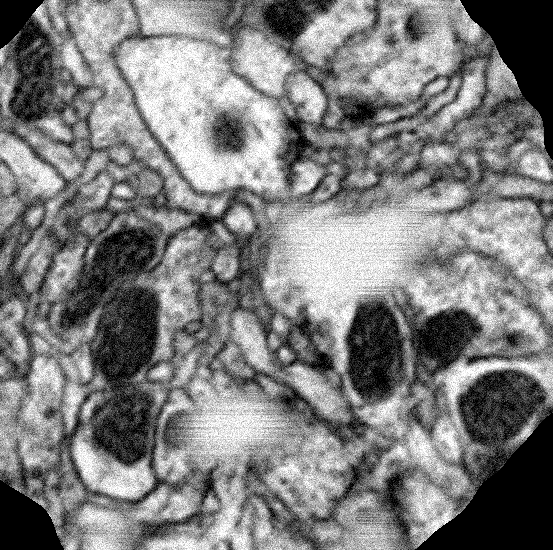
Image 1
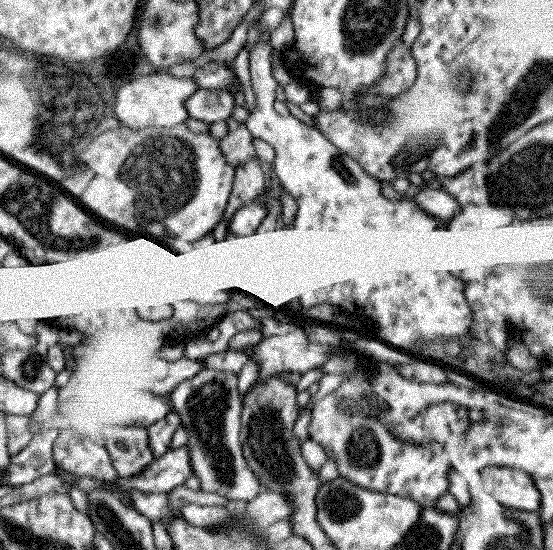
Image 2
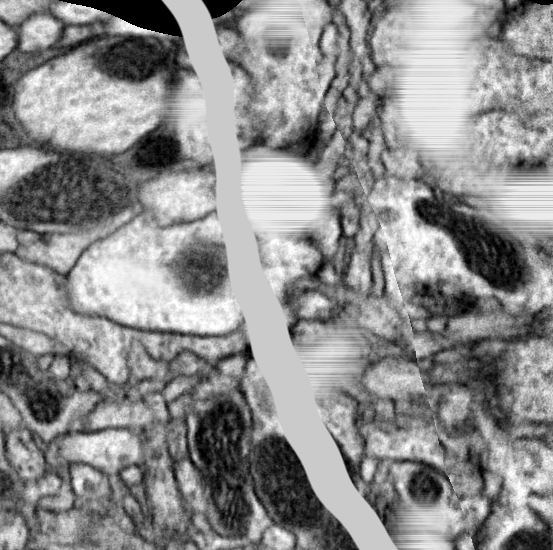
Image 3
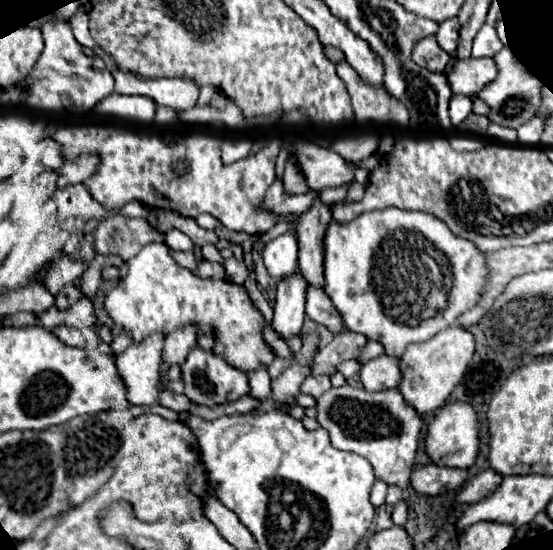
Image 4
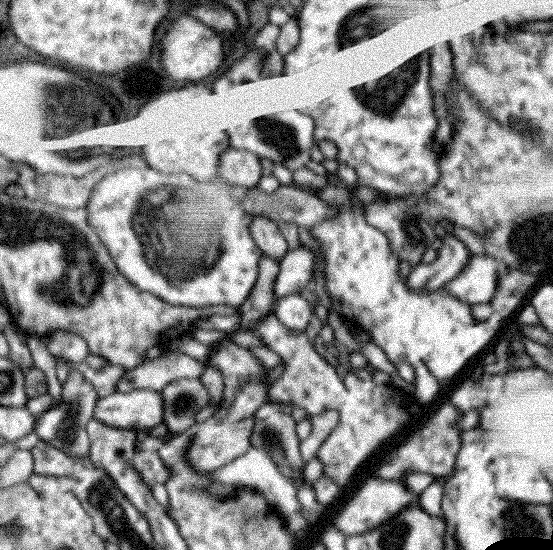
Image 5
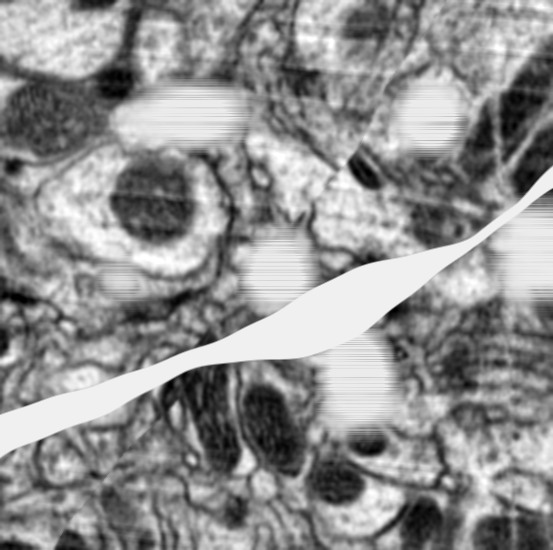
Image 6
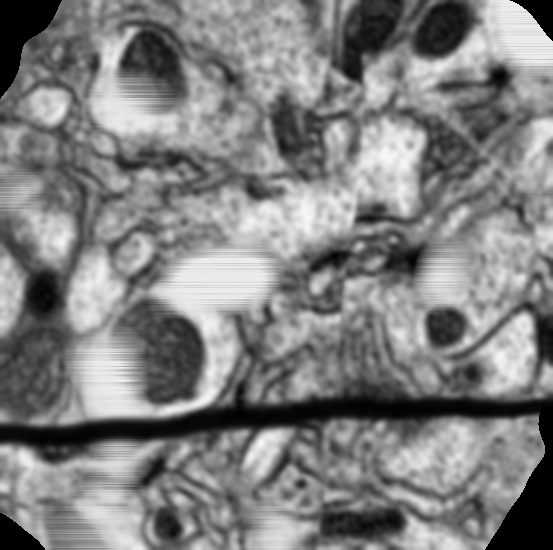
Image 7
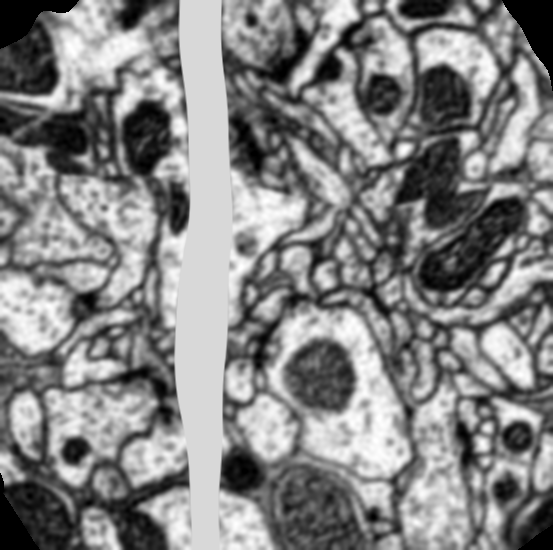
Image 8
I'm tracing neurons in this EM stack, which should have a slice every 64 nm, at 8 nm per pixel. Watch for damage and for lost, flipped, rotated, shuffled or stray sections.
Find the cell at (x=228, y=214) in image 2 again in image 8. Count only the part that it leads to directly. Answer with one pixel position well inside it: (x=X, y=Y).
(x=268, y=308)

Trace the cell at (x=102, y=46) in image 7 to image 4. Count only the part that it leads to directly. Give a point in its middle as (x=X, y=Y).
(x=306, y=505)

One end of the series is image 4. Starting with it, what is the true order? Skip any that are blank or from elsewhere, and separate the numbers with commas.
4, 5, 7, 2, 6, 8, 3, 1

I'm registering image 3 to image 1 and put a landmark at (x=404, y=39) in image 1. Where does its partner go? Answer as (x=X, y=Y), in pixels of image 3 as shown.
(x=279, y=64)

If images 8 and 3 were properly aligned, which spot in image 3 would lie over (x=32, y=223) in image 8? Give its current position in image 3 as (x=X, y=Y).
(x=495, y=74)

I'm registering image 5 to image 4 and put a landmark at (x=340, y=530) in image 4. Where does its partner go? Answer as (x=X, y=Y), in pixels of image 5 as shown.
(x=334, y=14)

